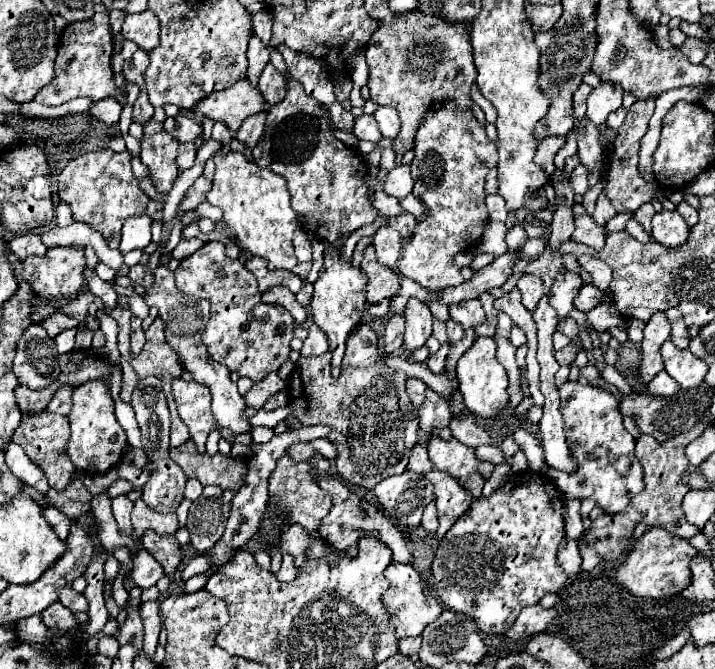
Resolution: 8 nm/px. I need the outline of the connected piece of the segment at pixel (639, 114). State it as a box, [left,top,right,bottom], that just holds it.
[604,99,658,211]

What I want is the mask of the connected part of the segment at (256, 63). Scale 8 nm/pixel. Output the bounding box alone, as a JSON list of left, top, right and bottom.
[248,35,270,87]

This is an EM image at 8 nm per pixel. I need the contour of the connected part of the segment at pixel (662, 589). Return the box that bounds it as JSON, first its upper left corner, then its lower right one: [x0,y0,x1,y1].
[616,527,698,597]

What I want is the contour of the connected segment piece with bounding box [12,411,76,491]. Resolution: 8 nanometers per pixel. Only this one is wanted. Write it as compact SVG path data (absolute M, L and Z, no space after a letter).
M46 411L36 413L36 415L24 415L20 425L12 433L12 441L14 443L18 443L20 447L28 447L30 445L30 459L44 471L50 487L56 489L56 491L66 489L72 483L74 475L76 475L76 467L68 459L68 455L62 455L62 449L68 443L68 435L70 435L68 417L66 415L58 415L58 413L46 413Z

